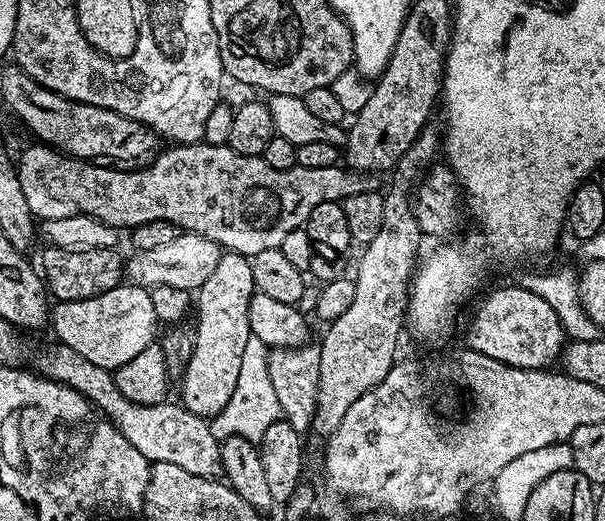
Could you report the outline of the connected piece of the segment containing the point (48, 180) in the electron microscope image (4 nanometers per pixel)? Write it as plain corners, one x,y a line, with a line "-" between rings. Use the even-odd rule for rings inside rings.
31,143
27,150
23,153
23,158
18,158
17,168
19,170
19,182
21,183
21,191
25,195
25,203
29,203
32,214
36,218
52,221
53,219
65,219
65,215
89,215
101,219
106,225
116,227
134,227
141,223
149,223
150,221
168,221
169,224
178,227
180,230
188,233
196,233
202,237
213,239
224,250
232,253
241,253
244,257
250,259
257,255
257,251
269,251
270,249
279,248
281,239
285,239
285,235
289,235
289,231
294,229
302,229
307,224
309,219
309,211
313,211
313,207
317,207
317,203
322,201
337,201
342,202
344,197
353,195
354,193
364,192
364,178
360,174
346,168
334,165
333,167
305,167
300,169
286,169
285,171
277,171
277,167
269,167
269,163
265,163
262,157
250,157
249,155
241,155
237,151
233,151
226,144
213,146
204,143
196,143
194,145
172,144
171,149
167,149
163,154
160,152
158,156
150,162
151,169
139,169
143,167
135,167
132,173
126,173
126,168
123,167
108,167
103,163
88,163
83,159
72,159
70,156
64,155
62,152
56,151
54,148
48,147
43,143

